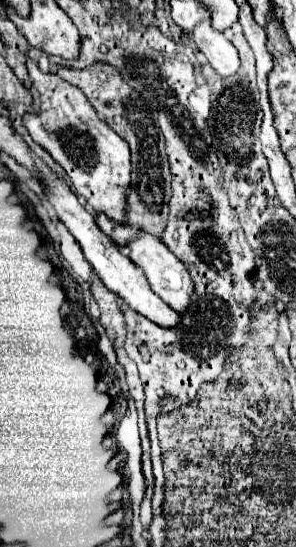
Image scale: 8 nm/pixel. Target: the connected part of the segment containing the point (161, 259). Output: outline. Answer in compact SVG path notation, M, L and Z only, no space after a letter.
M143 233L143 237L137 237L129 243L129 259L139 265L145 275L147 275L147 281L151 285L151 289L177 313L185 313L191 305L191 295L195 291L193 287L193 281L189 277L189 271L185 269L185 265L173 257L173 253L163 245L163 241L159 241L157 237L149 237L149 233Z

